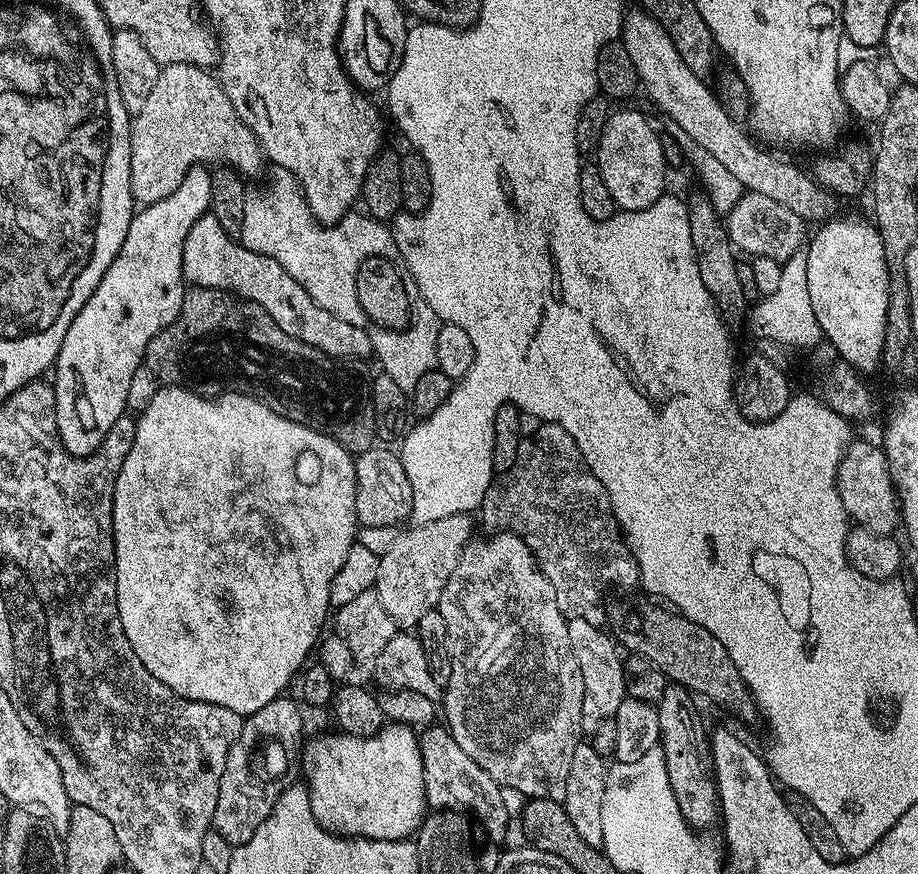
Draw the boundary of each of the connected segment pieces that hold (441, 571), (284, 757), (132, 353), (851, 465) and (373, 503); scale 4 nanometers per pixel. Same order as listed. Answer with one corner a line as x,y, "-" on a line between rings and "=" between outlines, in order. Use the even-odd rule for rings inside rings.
458,510
449,516
437,516
425,524
409,527
409,532
401,536
391,537
390,551
380,561
374,589
386,613
401,629
415,629
422,614
439,605
442,590
446,582
450,582
454,566
458,566
458,558
474,534
472,520
468,516
471,515
=
284,694
277,696
269,704
262,706
262,710
244,720
240,736
226,758
226,770
220,779
218,802
212,823
215,831
220,832
222,838
226,838
226,842
233,846
245,844
250,842
250,838
254,838
254,830
258,830
258,826
266,822
270,810
274,810
274,802
286,791
288,785
297,779
298,769
302,764
302,741
305,739
304,716
300,713
301,705
296,705
286,697
=
207,167
189,169
182,186
166,198
141,207
126,230
126,242
106,270
102,282
78,310
56,356
56,429
62,446
72,456
89,456
106,438
110,426
126,412
126,389
134,370
142,367
144,351
154,334
152,299
156,292
186,288
182,246
190,226
210,208
212,172
=
853,439
840,459
836,485
838,498
842,498
842,506
848,512
849,521
883,536
893,535
901,527
900,501
896,499
896,487
892,485
883,447
876,445
875,448
864,440
=
368,446
356,461
356,507
357,525
368,530
388,530
391,524
400,524
412,516
412,491
399,455
388,446

